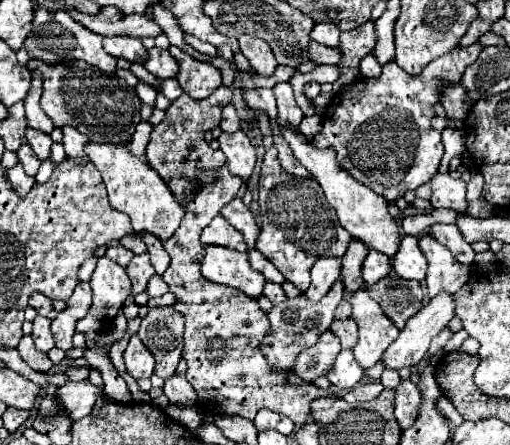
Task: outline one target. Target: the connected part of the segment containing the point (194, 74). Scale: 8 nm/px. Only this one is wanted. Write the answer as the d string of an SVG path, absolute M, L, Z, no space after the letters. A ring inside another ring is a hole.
M175 45L169 47L169 53L179 65L175 79L179 81L183 93L187 93L191 99L207 99L221 85L221 71L211 63L197 61Z

